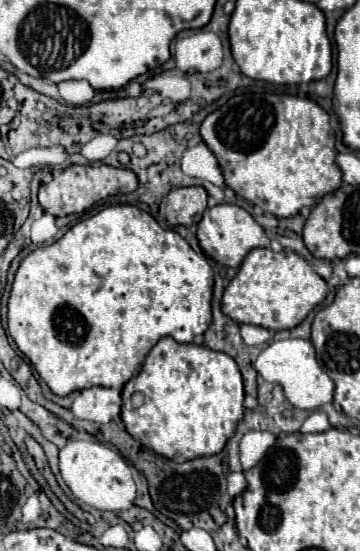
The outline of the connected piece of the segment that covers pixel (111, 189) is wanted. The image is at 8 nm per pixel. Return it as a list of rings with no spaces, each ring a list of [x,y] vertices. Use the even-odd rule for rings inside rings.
[[[71,165],[63,169],[59,175],[55,175],[47,185],[41,185],[39,203],[53,217],[65,217],[69,213],[81,213],[89,209],[99,199],[117,193],[131,193],[135,189],[137,189],[137,175],[129,169],[111,165]]]

